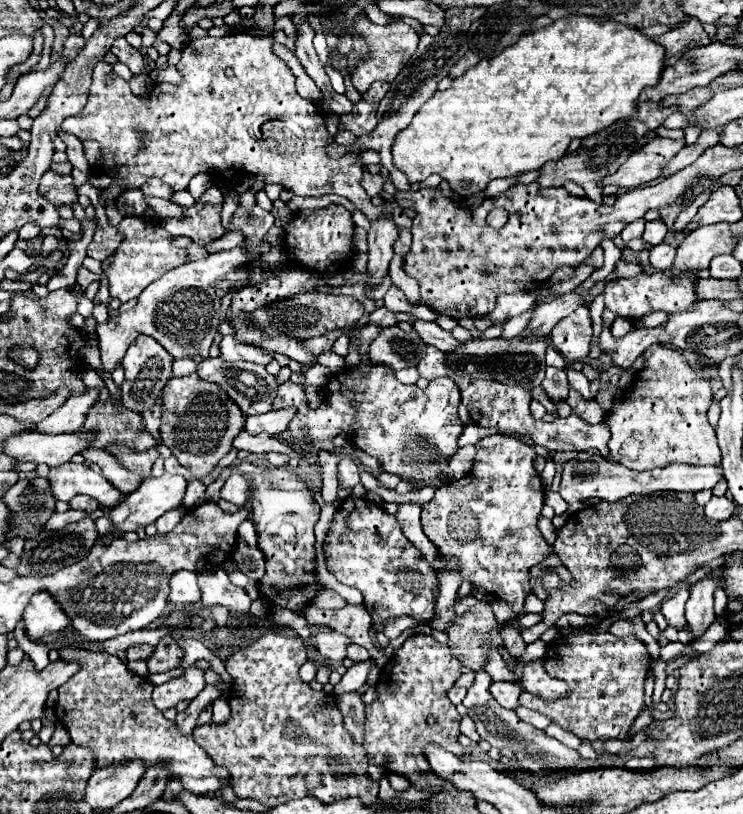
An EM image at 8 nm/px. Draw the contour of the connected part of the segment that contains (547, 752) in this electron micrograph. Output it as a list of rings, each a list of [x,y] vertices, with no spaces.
[[[485,670],[475,672],[475,680],[469,686],[467,696],[463,700],[463,706],[467,708],[469,716],[473,718],[481,738],[485,738],[495,748],[515,748],[515,760],[519,764],[519,770],[527,770],[537,776],[551,772],[551,770],[581,770],[581,758],[579,758],[577,750],[563,746],[555,738],[549,738],[543,730],[537,730],[531,724],[519,720],[513,710],[501,708],[489,692],[491,684],[493,684],[493,678]]]

